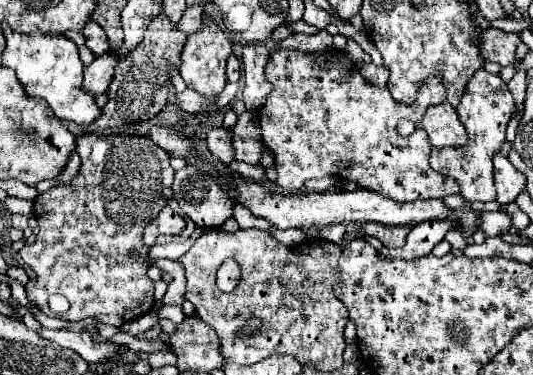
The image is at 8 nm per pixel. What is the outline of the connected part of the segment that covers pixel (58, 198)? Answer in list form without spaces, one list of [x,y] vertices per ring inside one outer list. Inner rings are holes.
[[[81,135],[81,137],[77,137],[77,151],[81,155],[81,166],[79,175],[73,179],[73,183],[71,185],[57,185],[57,187],[53,187],[47,193],[39,193],[37,199],[35,199],[33,211],[35,211],[35,217],[37,217],[37,223],[39,223],[39,233],[37,233],[35,243],[29,245],[29,247],[23,247],[19,251],[19,255],[35,271],[37,281],[25,285],[25,289],[27,289],[27,297],[33,303],[37,303],[37,307],[45,315],[53,315],[51,309],[49,309],[49,297],[55,295],[55,293],[59,293],[59,295],[63,295],[69,301],[71,307],[69,307],[67,313],[57,315],[57,317],[67,319],[67,321],[81,321],[85,317],[93,317],[93,319],[97,319],[101,323],[121,327],[123,323],[133,321],[133,319],[145,315],[145,313],[149,313],[153,309],[153,303],[155,303],[155,299],[153,299],[153,281],[147,277],[147,269],[153,265],[153,259],[149,257],[151,247],[143,246],[143,231],[145,231],[145,227],[157,217],[157,213],[165,205],[170,206],[175,212],[180,212],[181,216],[186,217],[182,214],[177,201],[173,198],[173,191],[171,191],[171,183],[173,183],[175,171],[169,165],[169,153],[165,149],[161,149],[159,145],[155,145],[149,137],[137,137],[137,135],[109,135],[109,137],[103,137],[103,135]],[[129,251],[140,253],[140,258],[129,257]]]

